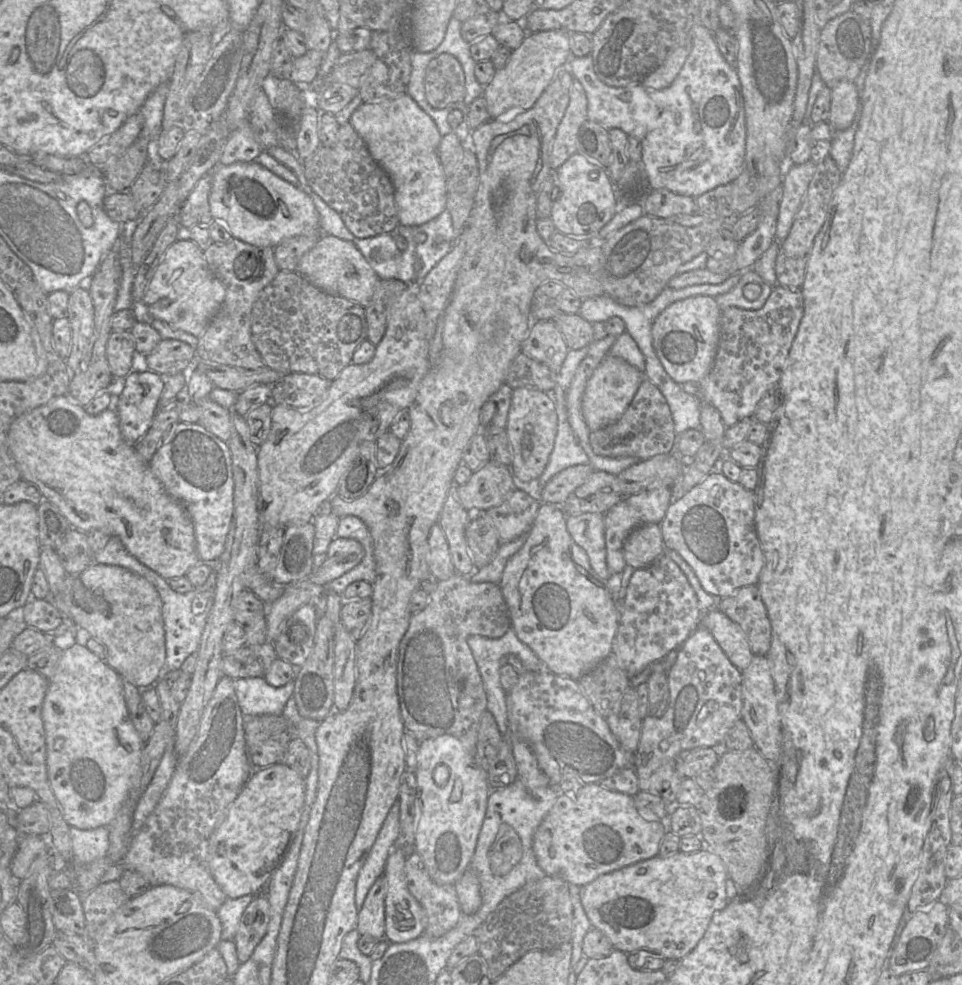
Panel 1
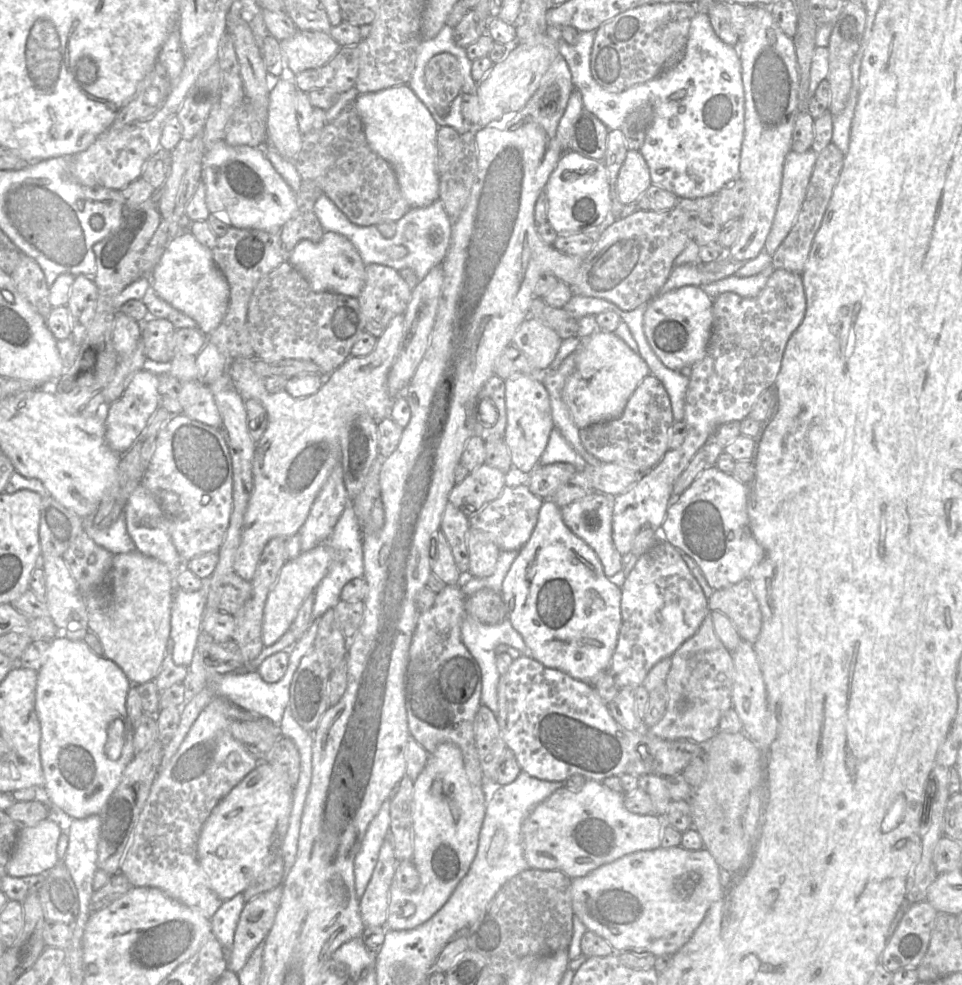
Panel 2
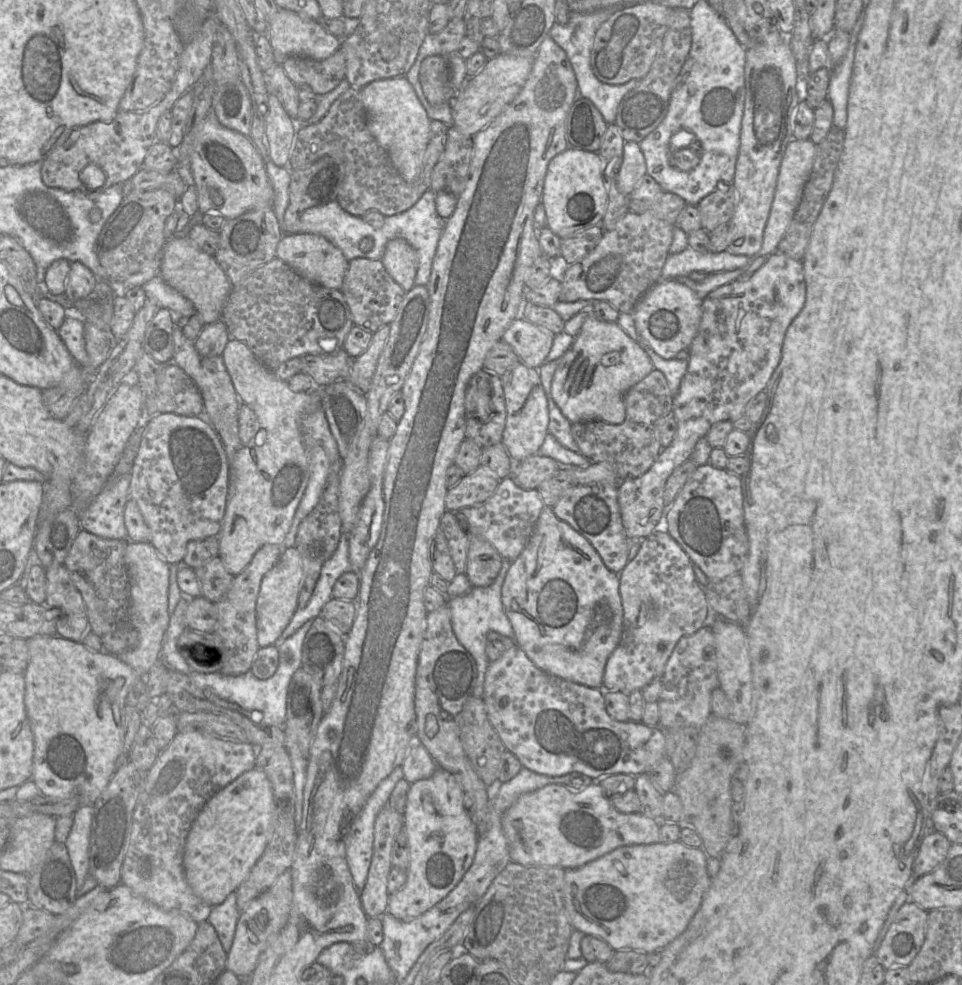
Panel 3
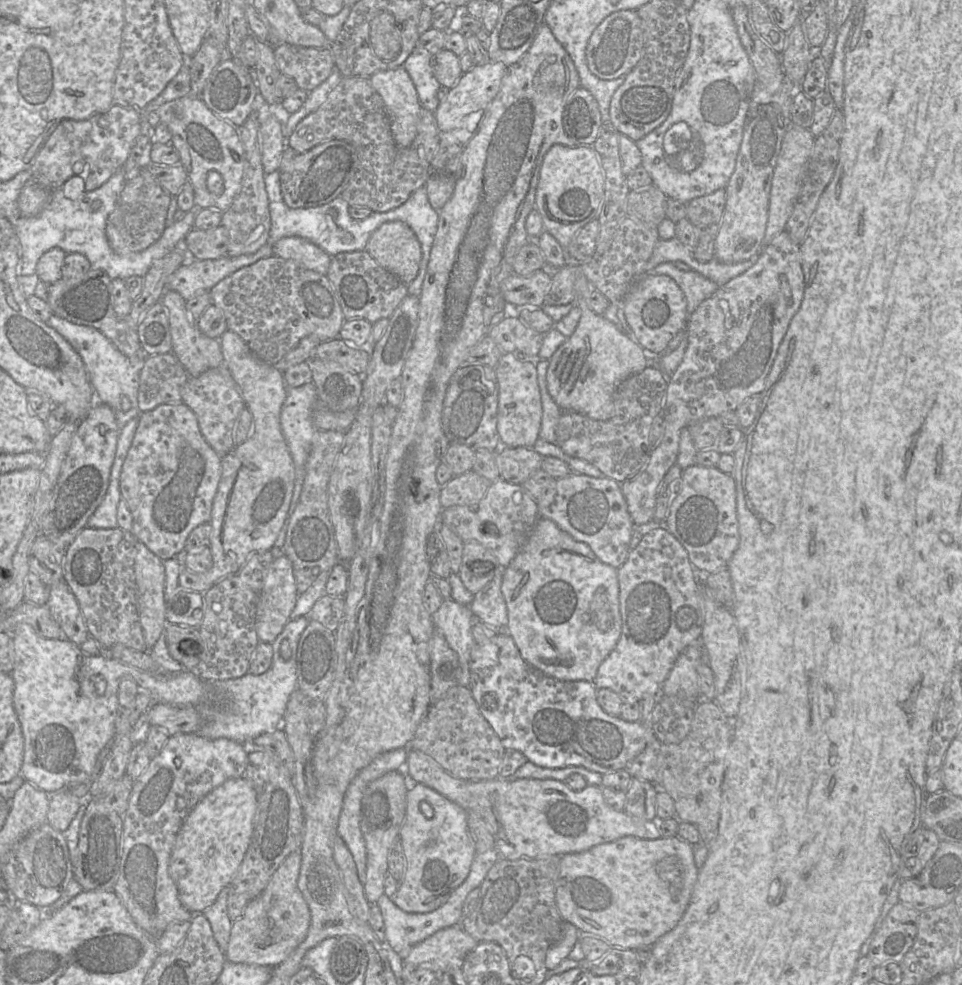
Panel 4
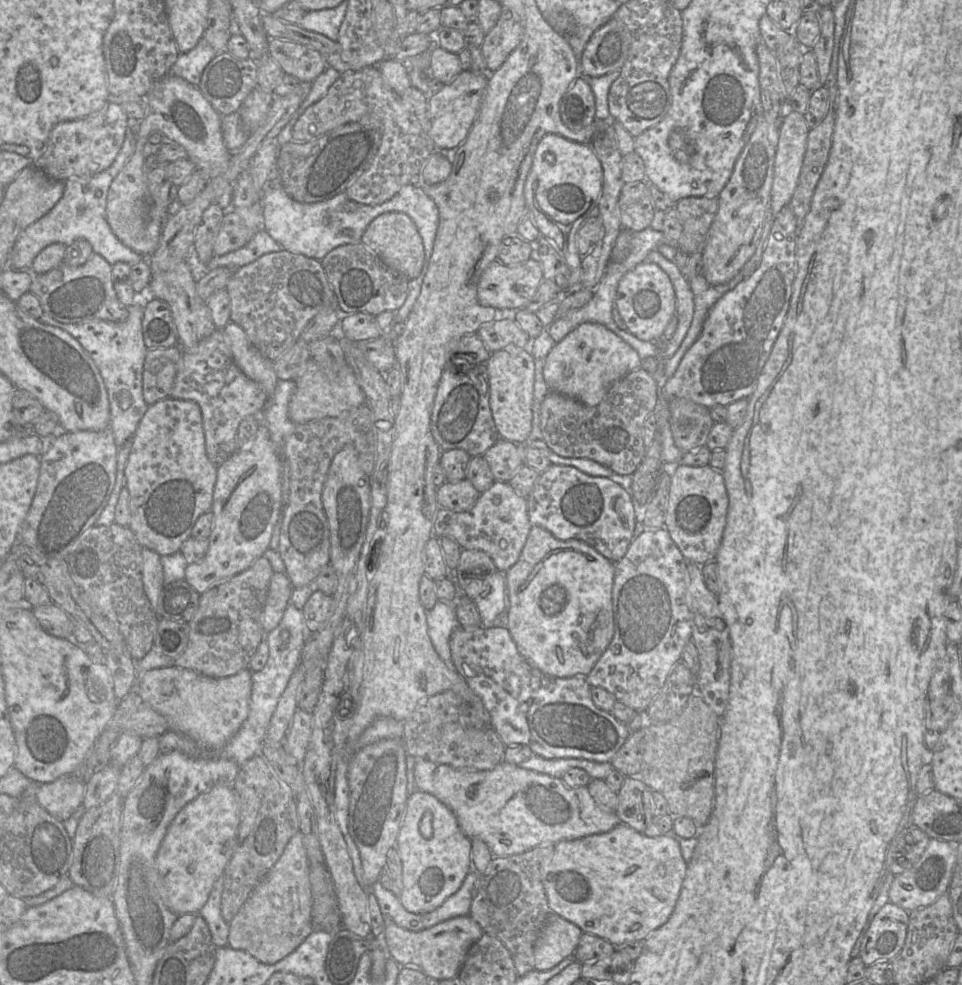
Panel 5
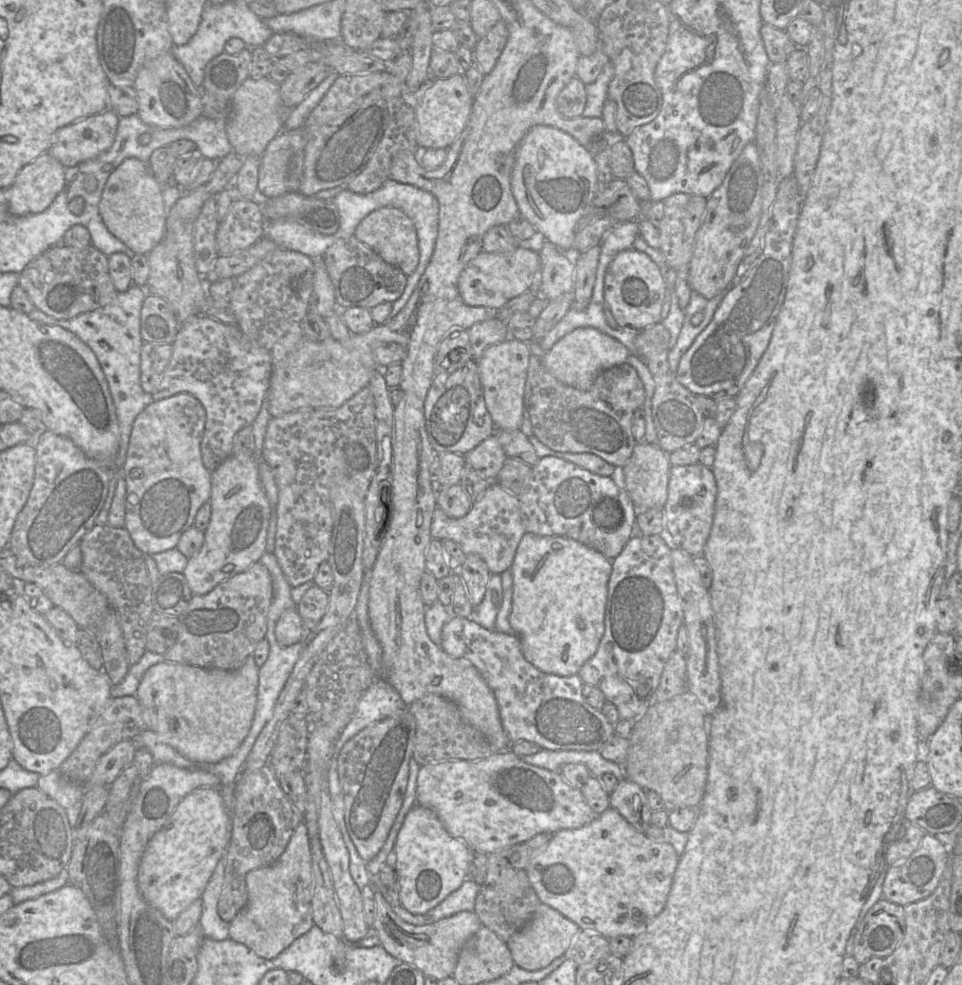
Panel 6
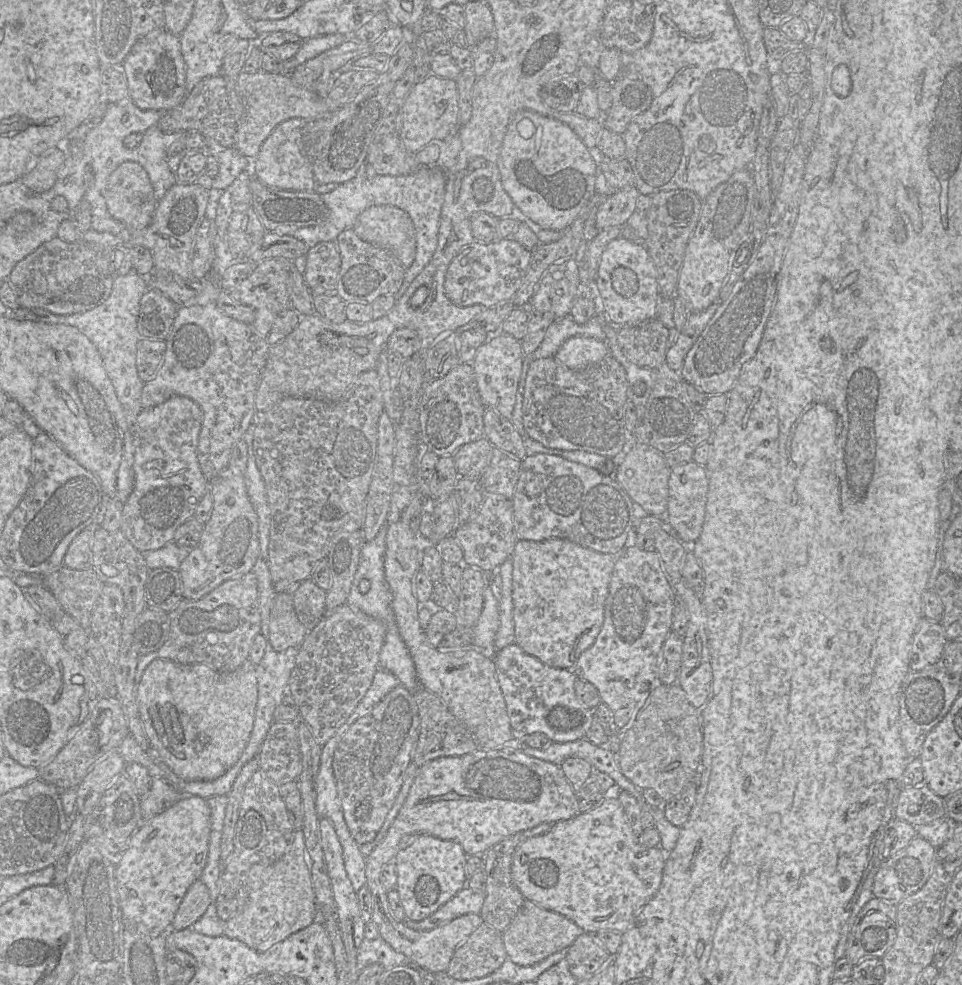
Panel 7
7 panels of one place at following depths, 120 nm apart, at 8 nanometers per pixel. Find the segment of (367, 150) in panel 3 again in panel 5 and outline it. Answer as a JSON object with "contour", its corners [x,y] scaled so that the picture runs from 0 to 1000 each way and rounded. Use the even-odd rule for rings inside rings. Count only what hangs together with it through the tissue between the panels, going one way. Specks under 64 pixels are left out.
{"contour":[[[384,67],[372,72],[354,75],[341,89],[339,95],[311,118],[304,130],[302,139],[304,143],[316,145],[357,126],[373,123],[378,117],[392,118],[397,125],[397,138],[391,157],[358,196],[361,203],[370,207],[394,208],[405,203],[420,188],[430,187],[431,182],[437,179],[441,164],[453,153],[445,136],[444,112],[444,101],[440,93],[427,86],[418,96],[414,96],[405,89],[392,68]]]}

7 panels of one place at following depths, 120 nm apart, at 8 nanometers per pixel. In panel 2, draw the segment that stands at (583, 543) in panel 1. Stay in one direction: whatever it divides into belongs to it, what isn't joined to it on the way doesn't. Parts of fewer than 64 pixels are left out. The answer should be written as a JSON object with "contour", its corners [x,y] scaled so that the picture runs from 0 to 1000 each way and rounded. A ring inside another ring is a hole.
{"contour":[[[615,499],[583,516],[588,534],[619,559],[632,587],[641,583],[648,575],[648,564],[638,554],[636,547],[636,519],[636,505],[624,499]]]}

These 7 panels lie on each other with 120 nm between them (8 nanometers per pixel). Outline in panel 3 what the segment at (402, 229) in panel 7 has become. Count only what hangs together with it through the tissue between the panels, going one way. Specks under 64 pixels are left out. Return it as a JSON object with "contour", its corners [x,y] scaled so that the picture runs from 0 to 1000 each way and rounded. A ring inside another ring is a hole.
{"contour":[[[420,243],[405,244],[401,249],[396,266],[402,277],[421,296],[431,290],[435,260]]]}

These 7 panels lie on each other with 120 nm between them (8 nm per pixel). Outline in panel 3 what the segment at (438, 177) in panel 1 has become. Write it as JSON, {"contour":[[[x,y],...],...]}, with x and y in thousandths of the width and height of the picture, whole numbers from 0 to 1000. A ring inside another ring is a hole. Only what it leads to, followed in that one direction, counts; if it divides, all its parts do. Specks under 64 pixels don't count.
{"contour":[[[422,77],[395,80],[375,91],[380,128],[393,146],[401,153],[409,169],[424,185],[431,185],[437,177],[447,138],[447,120]]]}

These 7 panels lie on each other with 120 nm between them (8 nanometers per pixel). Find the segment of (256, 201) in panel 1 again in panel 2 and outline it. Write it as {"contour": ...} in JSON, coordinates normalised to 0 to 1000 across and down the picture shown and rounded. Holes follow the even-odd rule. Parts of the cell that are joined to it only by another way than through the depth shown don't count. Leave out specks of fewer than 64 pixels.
{"contour":[[[235,143],[226,144],[213,153],[209,183],[213,187],[213,204],[217,215],[244,231],[291,237],[293,229],[302,222],[309,212],[308,196],[287,175],[270,150],[257,147],[239,148]]]}

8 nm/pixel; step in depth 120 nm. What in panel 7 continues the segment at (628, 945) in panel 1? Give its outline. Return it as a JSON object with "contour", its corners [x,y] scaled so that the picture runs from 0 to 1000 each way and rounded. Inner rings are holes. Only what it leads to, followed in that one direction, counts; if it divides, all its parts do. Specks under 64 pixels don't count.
{"contour":[[[638,801],[635,806],[630,807],[625,816],[620,820],[611,824],[602,825],[594,831],[578,835],[570,846],[545,854],[537,861],[533,869],[532,890],[547,913],[555,915],[565,923],[588,930],[600,938],[607,946],[619,948],[623,944],[638,944],[649,947],[660,939],[662,929],[684,905],[688,895],[691,876],[692,866],[685,859],[676,860],[666,857],[663,854],[651,830],[648,818],[641,809],[641,802]]]}

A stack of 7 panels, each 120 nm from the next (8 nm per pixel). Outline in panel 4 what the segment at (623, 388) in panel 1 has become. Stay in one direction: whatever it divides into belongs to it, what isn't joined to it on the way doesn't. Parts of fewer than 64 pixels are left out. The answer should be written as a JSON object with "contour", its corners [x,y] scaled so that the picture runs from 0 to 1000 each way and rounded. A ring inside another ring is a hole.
{"contour":[[[601,278],[596,310],[604,314],[604,322],[596,339],[571,364],[569,394],[584,417],[598,417],[617,426],[630,427],[638,421],[637,399],[640,393],[651,384],[667,378],[674,366],[663,348],[613,313],[611,304],[615,294],[608,279]]]}

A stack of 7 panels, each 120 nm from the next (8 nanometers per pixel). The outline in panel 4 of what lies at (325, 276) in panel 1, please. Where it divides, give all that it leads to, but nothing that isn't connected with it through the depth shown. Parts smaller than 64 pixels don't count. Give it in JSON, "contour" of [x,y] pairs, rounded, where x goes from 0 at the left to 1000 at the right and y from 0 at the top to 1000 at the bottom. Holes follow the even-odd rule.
{"contour":[[[309,240],[295,241],[283,249],[284,259],[304,264],[318,273],[340,279],[344,260],[324,246]]]}

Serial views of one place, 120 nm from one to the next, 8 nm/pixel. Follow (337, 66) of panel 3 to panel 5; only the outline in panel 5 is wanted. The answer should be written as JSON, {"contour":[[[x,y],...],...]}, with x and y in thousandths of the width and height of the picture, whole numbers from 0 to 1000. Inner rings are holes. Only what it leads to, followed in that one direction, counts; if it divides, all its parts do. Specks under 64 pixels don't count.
{"contour":[[[280,39],[279,53],[295,74],[314,85],[323,85],[341,68],[331,52],[300,41]]]}

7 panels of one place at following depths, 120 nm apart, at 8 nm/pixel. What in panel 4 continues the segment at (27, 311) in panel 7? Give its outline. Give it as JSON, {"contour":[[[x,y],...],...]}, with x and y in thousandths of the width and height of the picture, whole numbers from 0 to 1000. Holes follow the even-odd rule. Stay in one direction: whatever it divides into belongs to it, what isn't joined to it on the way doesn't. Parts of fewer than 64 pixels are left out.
{"contour":[[[54,320],[49,327],[78,354],[86,365],[100,406],[116,414],[125,436],[135,426],[144,424],[143,410],[146,378],[151,364],[130,361],[111,342],[101,334],[77,329],[67,323]]]}

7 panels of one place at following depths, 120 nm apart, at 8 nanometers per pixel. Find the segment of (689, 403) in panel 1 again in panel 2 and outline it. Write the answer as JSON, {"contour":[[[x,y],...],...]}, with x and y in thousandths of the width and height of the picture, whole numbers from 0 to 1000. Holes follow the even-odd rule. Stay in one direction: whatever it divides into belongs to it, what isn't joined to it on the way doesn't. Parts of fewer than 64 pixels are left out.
{"contour":[[[664,339],[658,340],[664,354],[664,359],[668,363],[668,365],[673,369],[676,370],[678,380],[681,382],[683,385],[685,385],[688,390],[690,391],[698,407],[698,413],[699,413],[699,418],[700,418],[700,423],[701,427],[710,427],[711,425],[711,410],[712,410],[712,404],[713,404],[713,399],[716,391],[716,384],[712,383],[707,377],[702,377],[699,375],[695,375],[692,373],[688,366],[683,362],[683,360],[680,358],[678,355],[676,349],[675,352],[673,353],[672,349],[666,346],[664,343]]]}

